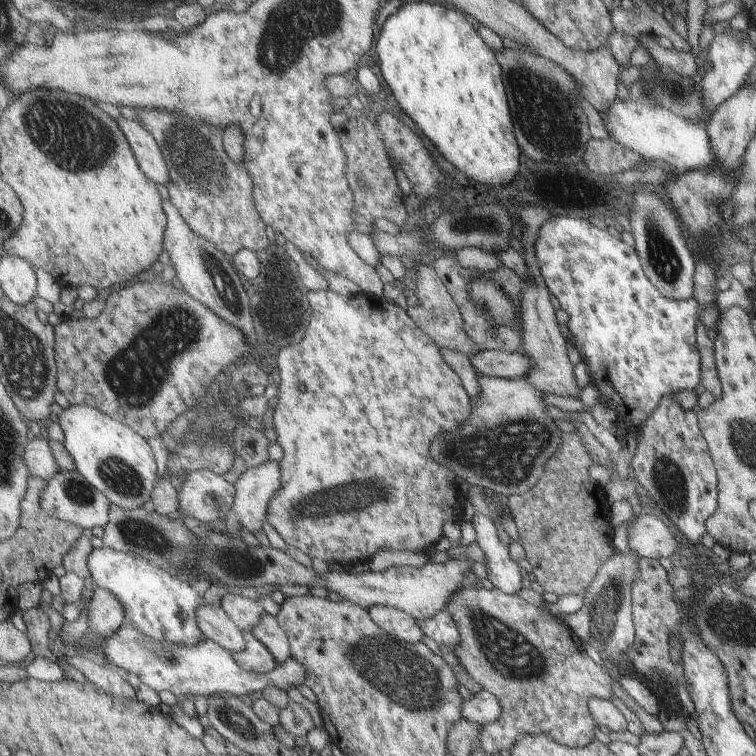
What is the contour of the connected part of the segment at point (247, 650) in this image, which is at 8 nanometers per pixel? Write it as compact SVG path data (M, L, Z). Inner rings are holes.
M251 630L244 631L244 637L246 647L232 654L237 664L250 673L273 673L276 670L276 659L272 651Z

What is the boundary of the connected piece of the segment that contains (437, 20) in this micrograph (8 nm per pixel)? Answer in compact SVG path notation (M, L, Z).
M416 2L398 7L392 15L389 15L383 22L380 32L377 36L375 50L379 62L379 70L385 80L385 84L393 93L394 99L409 118L417 124L417 128L423 132L423 136L435 146L437 152L451 164L455 166L467 180L475 182L475 184L495 184L495 186L507 186L511 184L511 180L515 178L515 174L519 172L519 145L515 135L515 127L513 127L511 110L507 108L507 100L505 100L506 90L503 90L504 82L501 82L501 70L495 62L495 54L491 54L491 50L483 44L483 40L477 36L475 28L465 20L466 16L461 16L459 12L453 9L446 9L441 5L427 2Z

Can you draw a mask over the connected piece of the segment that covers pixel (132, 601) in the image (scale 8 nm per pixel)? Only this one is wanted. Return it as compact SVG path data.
M105 546L94 548L89 553L88 565L95 584L109 589L121 599L127 624L136 630L141 629L150 637L175 644L196 645L200 640L207 639L196 617L197 607L203 604L202 592L195 590L183 578L152 565L134 553L119 552Z

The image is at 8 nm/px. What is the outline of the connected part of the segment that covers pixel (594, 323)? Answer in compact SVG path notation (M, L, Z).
M551 217L541 225L536 243L534 244L534 253L536 254L537 264L548 288L548 292L553 294L559 303L563 312L567 313L569 319L566 326L572 339L572 344L576 348L580 361L587 366L588 380L590 384L595 386L600 394L602 404L611 408L616 414L616 435L622 443L623 437L626 436L625 431L629 431L632 427L643 425L645 420L656 410L657 403L663 395L670 393L679 395L683 391L700 390L700 358L695 342L695 323L698 319L699 308L696 302L689 296L685 300L674 301L665 298L652 284L645 278L639 259L637 258L634 248L622 242L620 238L616 238L613 234L609 234L606 229L593 226L585 219L577 219L571 217Z

